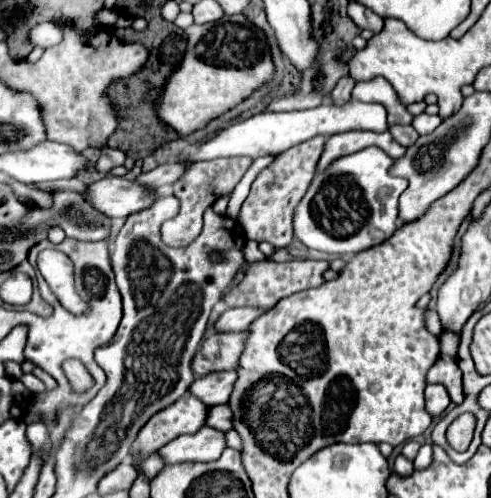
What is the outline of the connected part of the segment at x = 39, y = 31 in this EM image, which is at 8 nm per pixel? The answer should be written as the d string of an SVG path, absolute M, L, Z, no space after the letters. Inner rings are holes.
M41 23L37 25L37 29L33 29L33 33L29 33L29 43L33 47L51 47L57 45L61 41L61 31L53 25L53 23Z

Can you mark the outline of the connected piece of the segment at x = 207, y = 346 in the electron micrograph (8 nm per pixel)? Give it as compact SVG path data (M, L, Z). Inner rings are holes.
M213 333L207 335L191 361L195 375L205 375L211 371L235 369L239 355L243 351L245 333Z

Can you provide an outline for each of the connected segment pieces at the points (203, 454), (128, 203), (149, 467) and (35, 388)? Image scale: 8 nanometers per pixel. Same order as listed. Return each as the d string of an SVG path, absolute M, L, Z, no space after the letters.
M201 427L193 435L181 435L161 449L161 457L165 457L165 465L185 463L185 461L215 461L225 449L225 435L223 431Z
M103 177L89 183L83 197L105 217L127 217L151 205L145 201L147 189L125 177Z
M151 453L143 463L141 463L141 469L145 471L145 475L147 475L147 479L151 479L151 477L155 477L161 469L163 469L165 465L163 465L163 461L161 461L161 457L157 455L157 453Z
M32 373L24 374L21 377L21 381L23 381L23 385L31 391L31 393L41 393L41 391L45 391L45 385L37 379L37 377L33 377Z

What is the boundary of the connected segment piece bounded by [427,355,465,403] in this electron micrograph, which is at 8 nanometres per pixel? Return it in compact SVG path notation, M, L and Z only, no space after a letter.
M441 355L433 367L427 373L427 383L441 383L447 387L451 401L461 403L465 393L463 393L463 383L461 383L461 369L457 367L457 361L453 357Z

